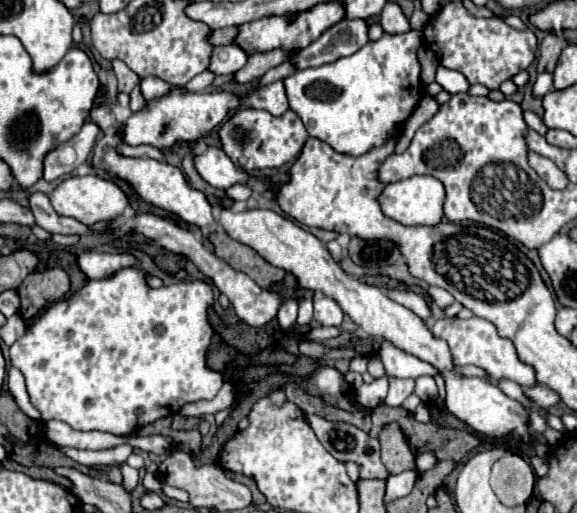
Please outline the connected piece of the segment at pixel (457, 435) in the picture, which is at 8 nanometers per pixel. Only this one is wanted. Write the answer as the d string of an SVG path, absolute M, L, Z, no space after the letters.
M377 405L373 411L371 411L371 419L373 419L373 429L371 429L371 435L377 437L379 429L391 421L399 423L401 429L403 429L403 435L409 443L409 449L415 457L423 455L423 453L433 453L437 457L437 461L445 461L445 459L451 459L453 463L459 463L473 447L479 445L477 437L473 433L467 433L467 431L459 431L459 429L447 429L447 427L439 427L435 423L419 423L409 411L405 411L403 407L387 407L387 405Z

